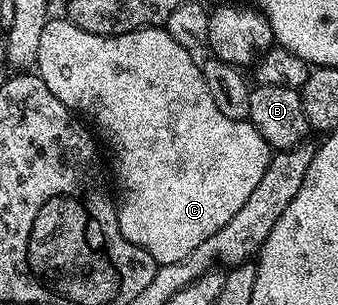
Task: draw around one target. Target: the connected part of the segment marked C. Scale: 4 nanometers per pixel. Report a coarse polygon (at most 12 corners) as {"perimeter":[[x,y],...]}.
{"perimeter":[[44,24],[36,73],[114,153],[159,266],[216,236],[271,147],[165,28]]}

